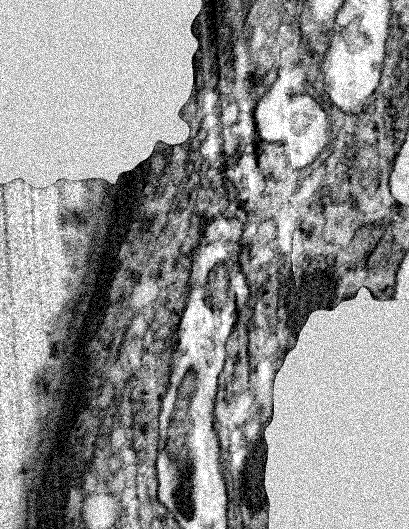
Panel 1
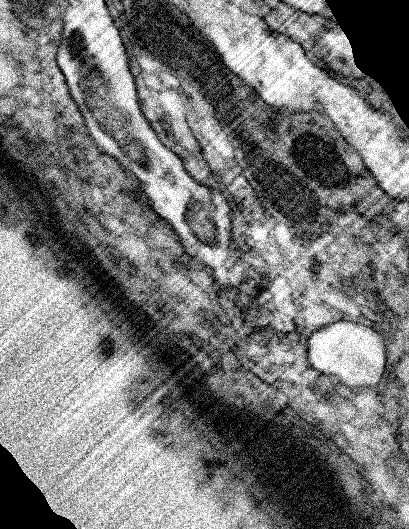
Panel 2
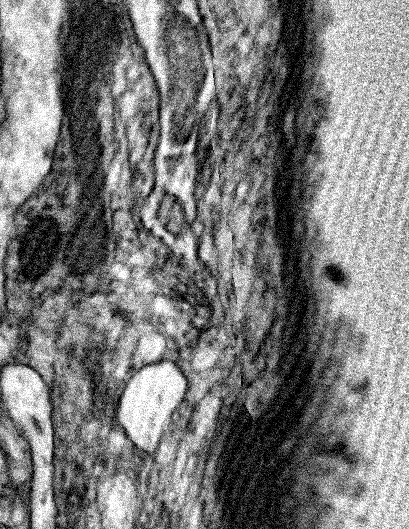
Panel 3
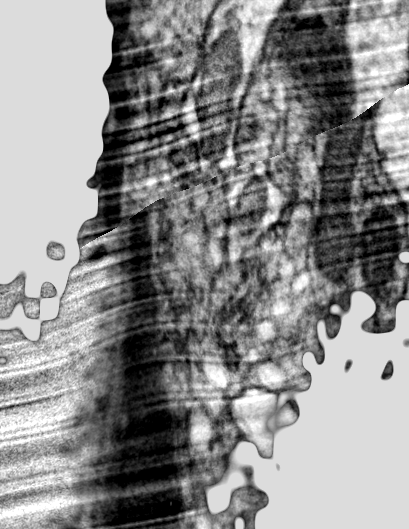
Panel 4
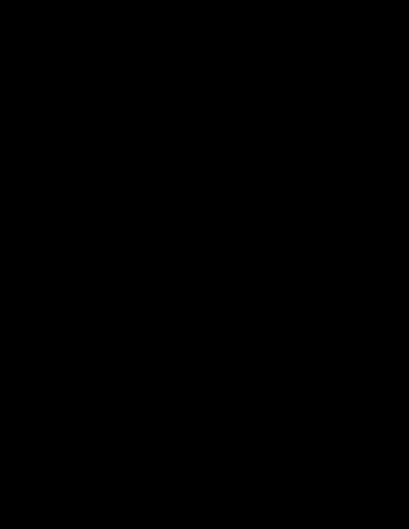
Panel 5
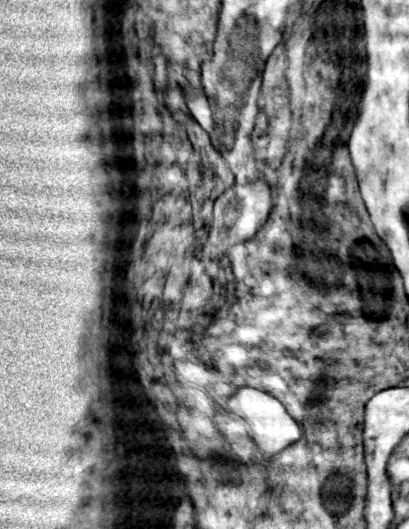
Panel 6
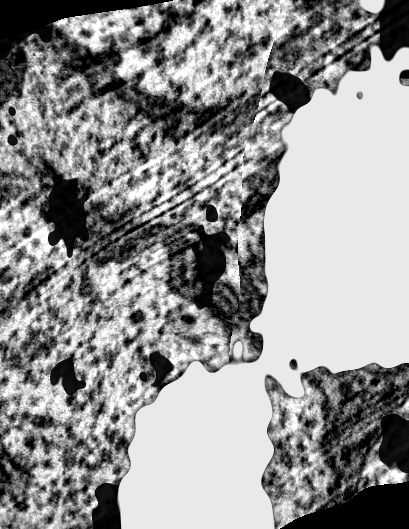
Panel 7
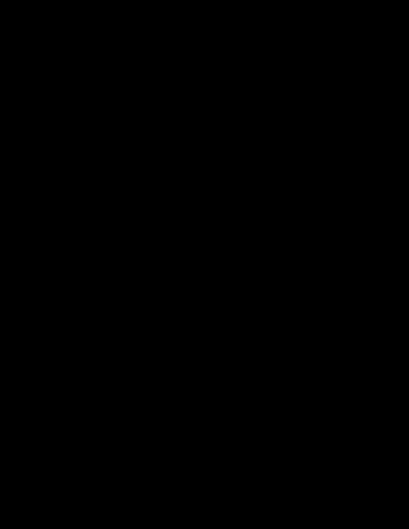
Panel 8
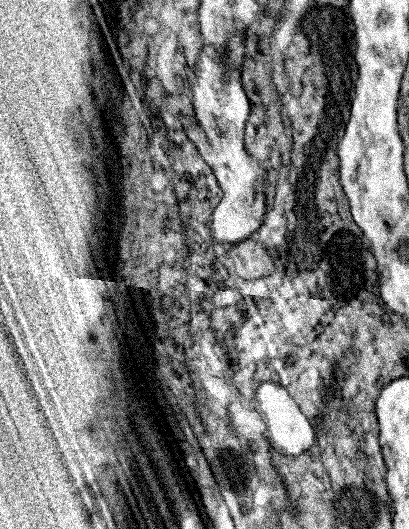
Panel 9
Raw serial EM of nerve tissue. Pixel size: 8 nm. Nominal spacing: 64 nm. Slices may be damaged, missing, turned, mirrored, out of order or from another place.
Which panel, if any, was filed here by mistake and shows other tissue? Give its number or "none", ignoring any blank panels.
7

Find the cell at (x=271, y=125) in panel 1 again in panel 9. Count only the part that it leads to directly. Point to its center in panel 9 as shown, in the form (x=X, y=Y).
(x=292, y=432)

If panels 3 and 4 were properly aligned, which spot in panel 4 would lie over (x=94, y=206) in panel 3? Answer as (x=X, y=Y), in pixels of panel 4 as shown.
(x=330, y=201)

